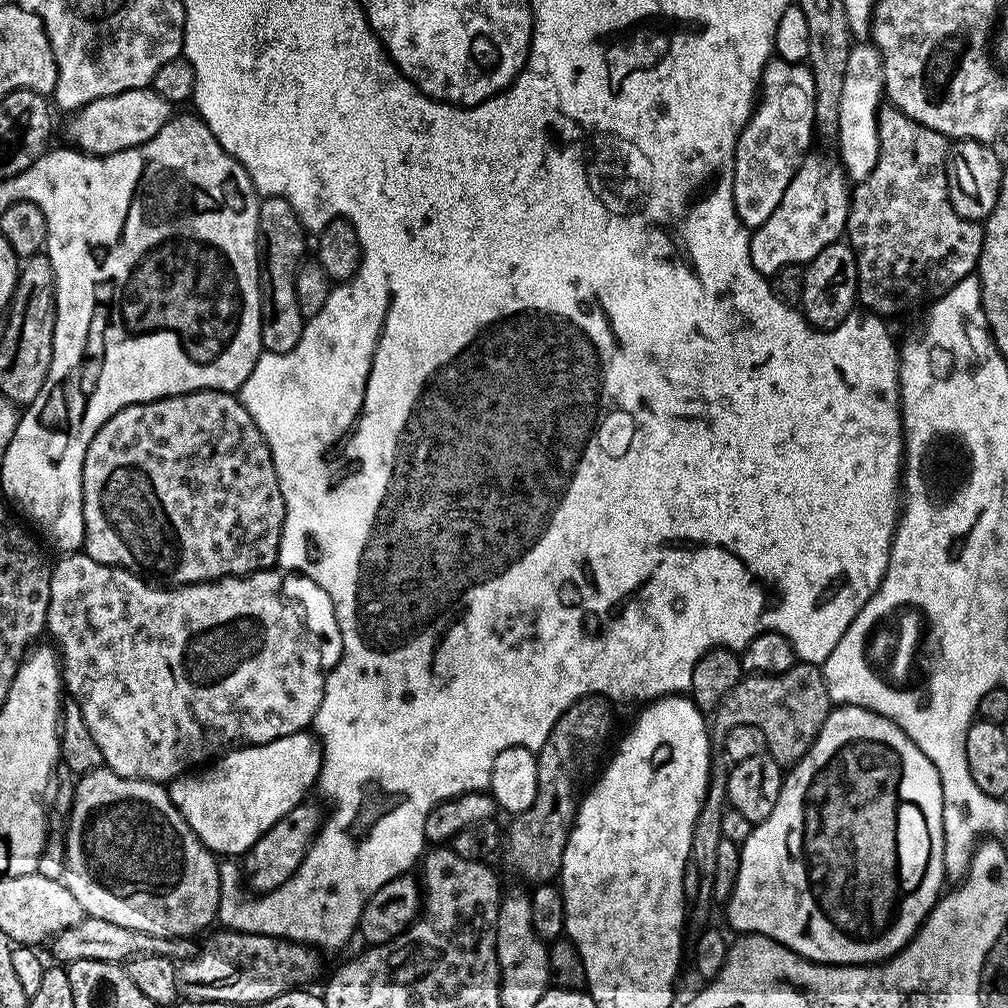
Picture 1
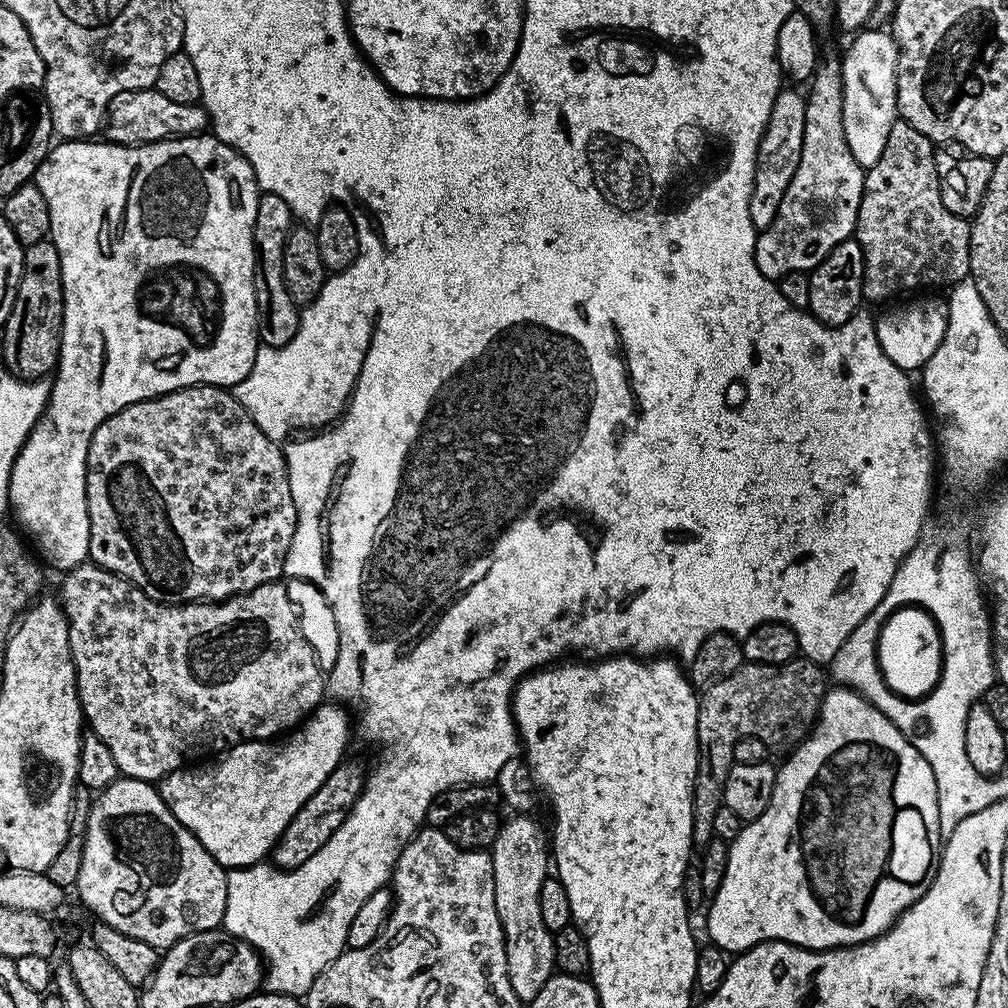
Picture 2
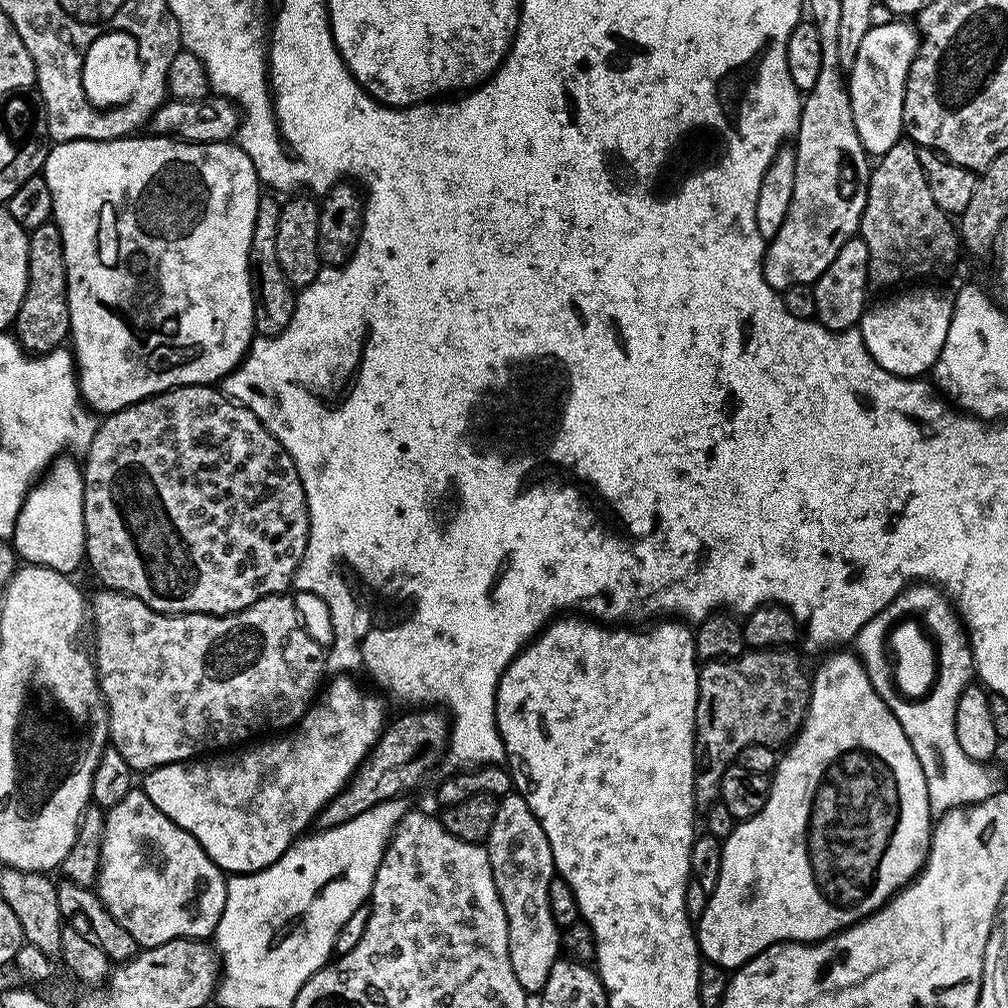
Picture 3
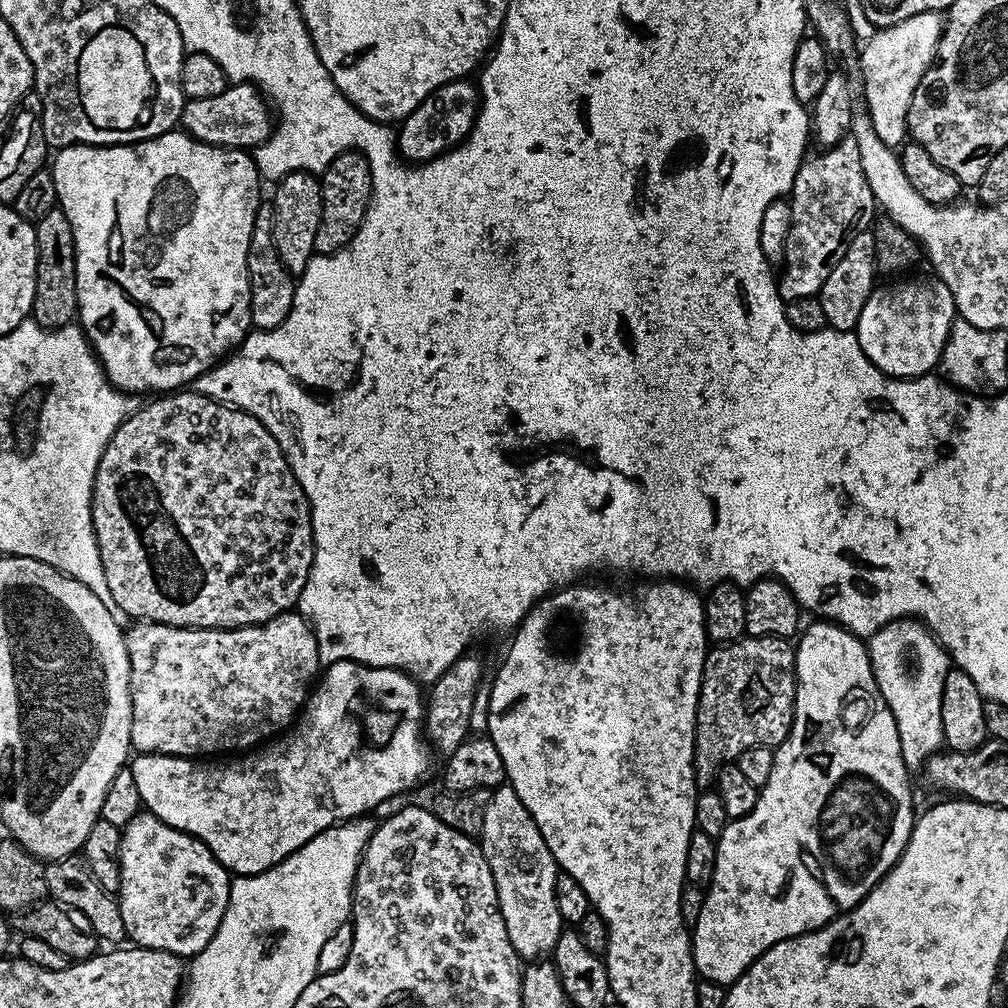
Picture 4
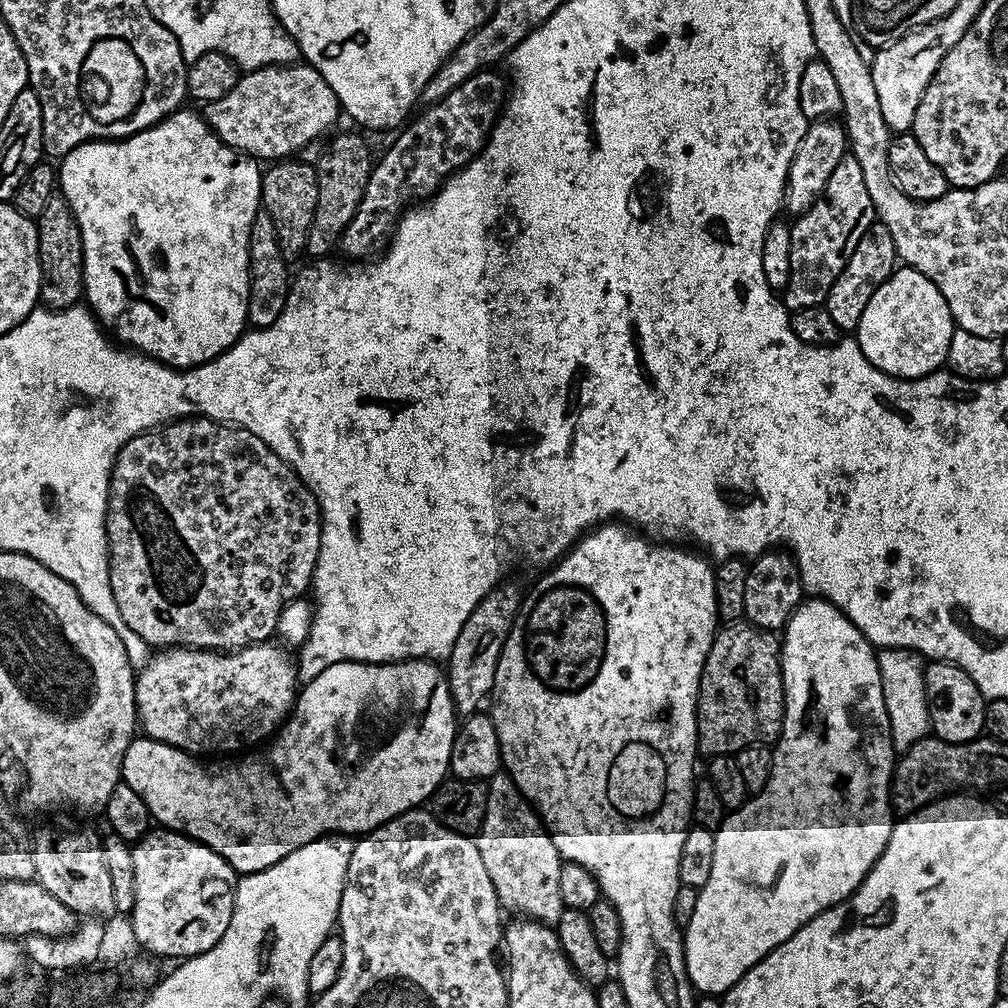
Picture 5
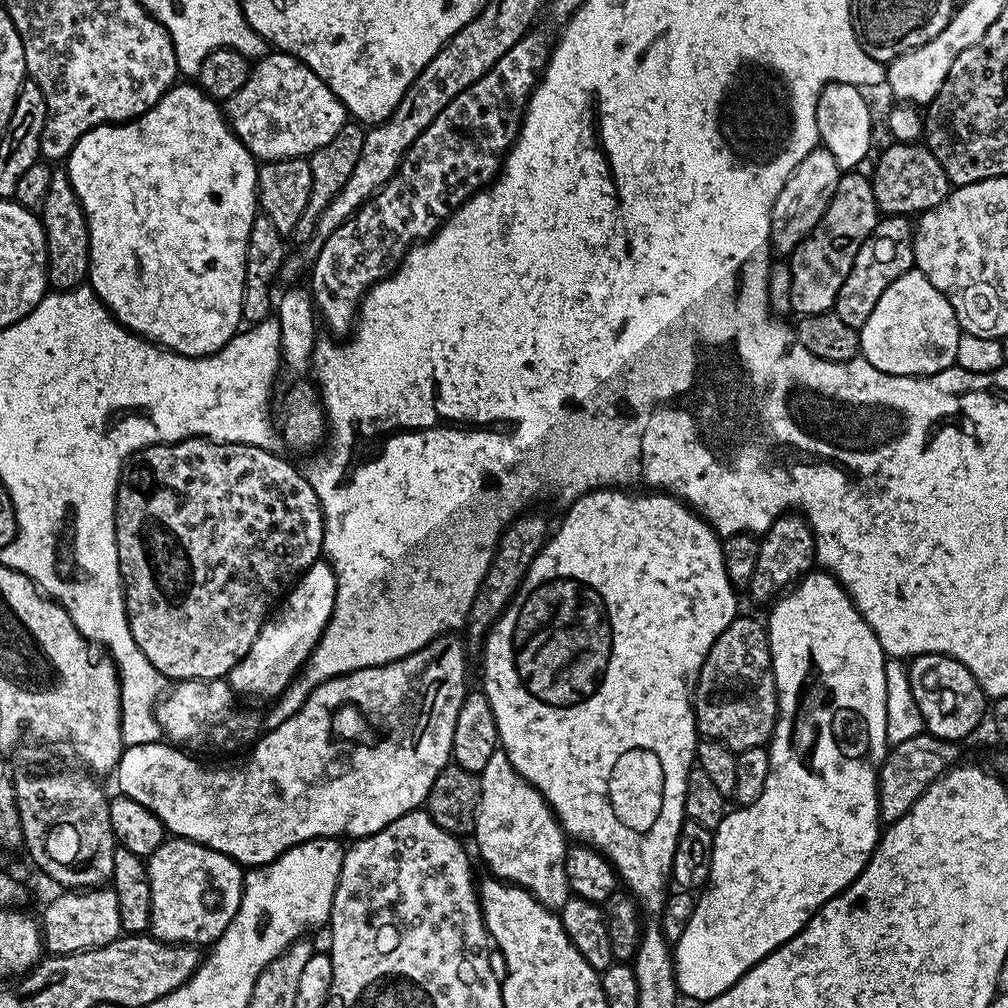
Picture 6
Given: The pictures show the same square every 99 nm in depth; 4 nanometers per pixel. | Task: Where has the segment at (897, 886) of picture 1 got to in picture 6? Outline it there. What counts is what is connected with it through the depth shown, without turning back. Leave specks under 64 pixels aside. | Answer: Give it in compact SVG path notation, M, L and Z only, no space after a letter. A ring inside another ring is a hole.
M813 570L784 593L779 600L771 605L766 627L768 645L772 655L772 669L776 679L776 728L767 745L770 754L770 774L766 774L766 786L762 794L754 802L733 807L722 818L722 822L714 829L714 858L712 873L706 887L699 893L694 914L690 914L690 923L686 926L682 938L674 941L674 963L676 966L676 986L681 997L689 996L692 1000L703 1002L721 996L730 986L734 986L746 975L757 962L764 960L776 948L781 948L786 941L794 938L806 926L806 922L830 898L846 891L856 881L858 874L870 862L872 851L880 843L882 825L878 810L878 794L876 781L880 779L880 764L888 755L890 742L886 738L886 670L884 669L885 654L874 630L870 630L862 614L848 597L848 592L837 582L835 576L827 570Z

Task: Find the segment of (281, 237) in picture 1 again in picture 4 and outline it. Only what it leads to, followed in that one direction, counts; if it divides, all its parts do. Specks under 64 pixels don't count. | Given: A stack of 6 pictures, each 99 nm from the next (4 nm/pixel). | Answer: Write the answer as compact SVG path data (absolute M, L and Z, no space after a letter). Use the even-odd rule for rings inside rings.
M262 202L256 208L254 230L250 234L250 250L248 251L248 281L250 282L252 328L269 332L282 326L282 322L286 322L286 314L290 314L290 306L294 306L296 280L293 273L288 272L286 266L282 266L278 258L278 250L274 246L272 206L268 202Z

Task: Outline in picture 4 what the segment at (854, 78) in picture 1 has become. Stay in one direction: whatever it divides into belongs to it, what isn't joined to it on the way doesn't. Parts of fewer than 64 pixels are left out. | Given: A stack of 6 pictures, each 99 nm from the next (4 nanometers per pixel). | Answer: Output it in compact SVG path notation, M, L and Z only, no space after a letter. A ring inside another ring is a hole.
M941 13L914 14L906 22L873 31L868 41L863 41L858 52L858 73L864 79L862 99L868 108L874 131L886 146L899 149L908 136L908 111L914 90L936 56L936 44L944 30Z

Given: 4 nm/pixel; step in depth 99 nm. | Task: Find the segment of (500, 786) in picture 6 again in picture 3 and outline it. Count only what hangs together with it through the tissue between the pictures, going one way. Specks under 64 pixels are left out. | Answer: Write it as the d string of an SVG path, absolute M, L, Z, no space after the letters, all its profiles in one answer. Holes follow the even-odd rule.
M520 795L501 796L486 847L494 886L500 895L502 910L506 910L510 966L514 966L518 986L522 986L524 992L539 994L544 991L546 978L550 978L550 966L562 956L562 929L554 922L554 914L550 914L550 882L557 870L546 830L542 830L538 818L534 818L530 806L526 806Z

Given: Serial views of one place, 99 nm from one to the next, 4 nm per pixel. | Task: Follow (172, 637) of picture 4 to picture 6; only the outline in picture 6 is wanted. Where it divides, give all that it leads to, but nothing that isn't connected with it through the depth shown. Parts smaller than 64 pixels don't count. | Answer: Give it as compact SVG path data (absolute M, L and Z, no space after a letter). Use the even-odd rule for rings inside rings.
M227 679L182 680L173 683L156 705L156 718L161 733L169 741L189 749L213 748L220 752L223 748L251 745L261 735L261 717L259 720L254 713L247 712L244 708L232 708L232 698L234 699L234 691Z

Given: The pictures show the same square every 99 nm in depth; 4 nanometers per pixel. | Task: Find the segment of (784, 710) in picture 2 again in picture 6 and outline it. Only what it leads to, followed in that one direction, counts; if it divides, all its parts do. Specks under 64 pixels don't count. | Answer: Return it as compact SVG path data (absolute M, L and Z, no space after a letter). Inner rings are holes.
M737 615L718 634L696 679L694 693L696 731L709 740L720 740L731 752L763 748L776 728L776 679L768 645L768 630L752 616Z

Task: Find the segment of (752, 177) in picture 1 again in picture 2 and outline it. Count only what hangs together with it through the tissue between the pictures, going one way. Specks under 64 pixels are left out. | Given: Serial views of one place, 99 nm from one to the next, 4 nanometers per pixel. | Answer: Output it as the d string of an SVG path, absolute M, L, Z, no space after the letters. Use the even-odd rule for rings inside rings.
M782 90L770 114L770 122L762 134L760 149L756 155L756 177L752 183L750 198L750 222L754 222L757 230L762 230L774 222L774 214L778 214L778 206L782 206L782 198L786 198L786 190L790 186L790 178L794 178L794 170L798 170L802 158L802 142L806 134L807 99L796 92Z

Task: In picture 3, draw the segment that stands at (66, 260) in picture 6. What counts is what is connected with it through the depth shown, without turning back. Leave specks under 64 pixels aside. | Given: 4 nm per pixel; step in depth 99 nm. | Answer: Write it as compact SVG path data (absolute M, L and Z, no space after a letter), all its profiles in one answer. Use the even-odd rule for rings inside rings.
M49 222L28 232L28 285L14 321L14 335L25 352L43 354L61 347L71 331L62 234L57 224Z

